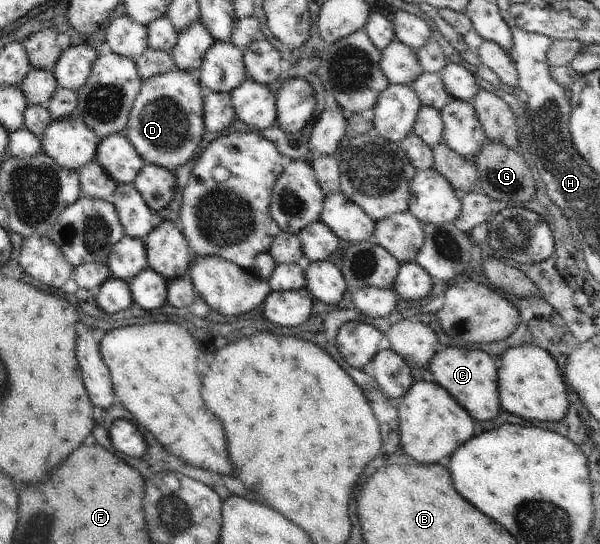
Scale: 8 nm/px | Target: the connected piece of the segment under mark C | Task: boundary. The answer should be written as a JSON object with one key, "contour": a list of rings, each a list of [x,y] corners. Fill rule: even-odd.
{"contour":[[[471,346],[445,347],[431,358],[427,369],[433,374],[434,382],[445,388],[475,420],[487,422],[499,416],[502,406],[499,398],[498,368],[496,358],[489,352]]]}

